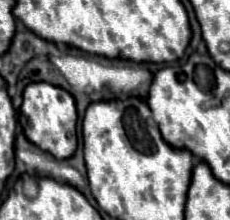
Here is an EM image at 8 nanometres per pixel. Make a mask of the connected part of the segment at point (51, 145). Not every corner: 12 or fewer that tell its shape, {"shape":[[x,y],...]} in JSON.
{"shape":[[49,83],[23,91],[19,123],[39,149],[77,147],[73,97]]}

